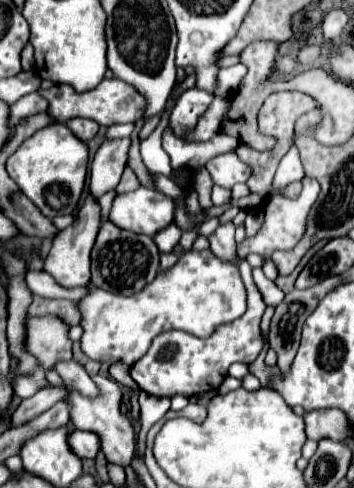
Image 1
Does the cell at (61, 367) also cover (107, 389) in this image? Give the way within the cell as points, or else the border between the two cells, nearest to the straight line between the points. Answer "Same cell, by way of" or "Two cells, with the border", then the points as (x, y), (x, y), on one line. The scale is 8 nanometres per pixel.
Two cells, with the border (68, 386), (73, 386), (83, 395), (96, 397), (97, 386), (92, 380), (91, 374)

